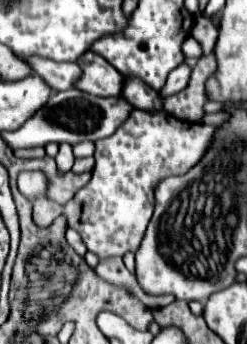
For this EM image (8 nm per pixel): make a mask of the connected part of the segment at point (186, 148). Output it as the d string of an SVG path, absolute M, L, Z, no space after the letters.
M133 110L113 136L95 142L93 178L61 210L67 216L69 228L75 228L87 248L99 258L135 252L153 214L153 190L157 182L193 168L209 148L213 132L215 126L183 122L163 110Z

